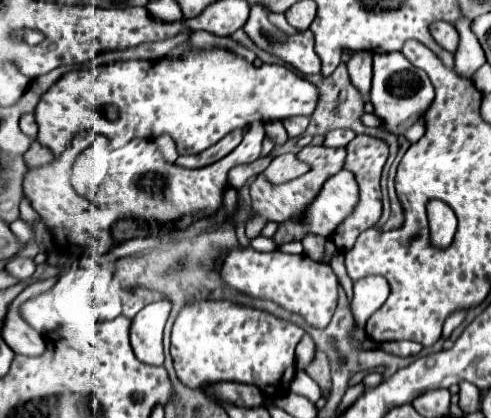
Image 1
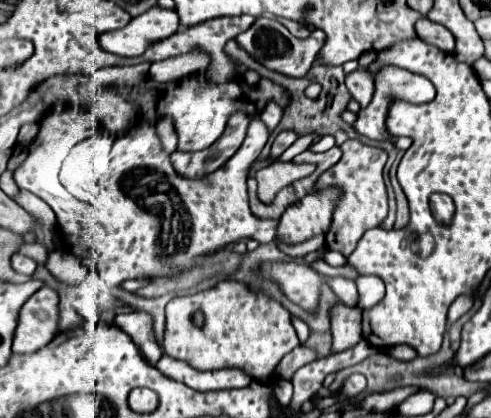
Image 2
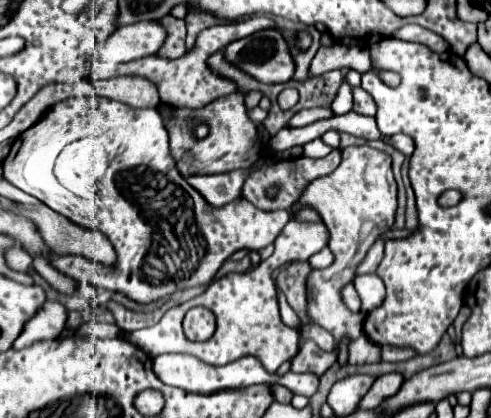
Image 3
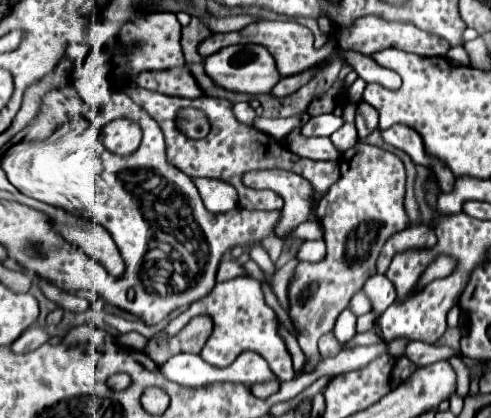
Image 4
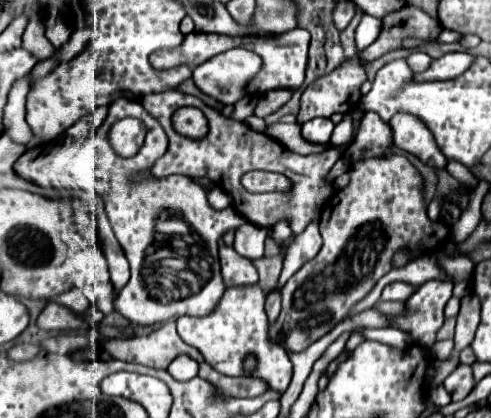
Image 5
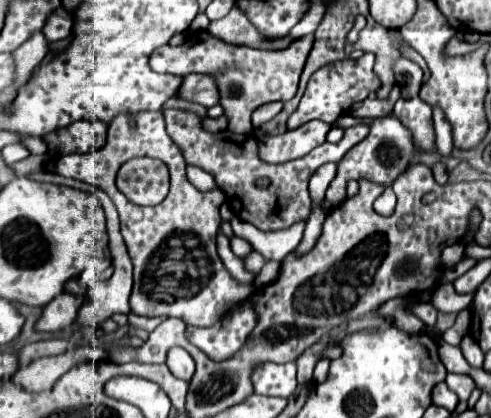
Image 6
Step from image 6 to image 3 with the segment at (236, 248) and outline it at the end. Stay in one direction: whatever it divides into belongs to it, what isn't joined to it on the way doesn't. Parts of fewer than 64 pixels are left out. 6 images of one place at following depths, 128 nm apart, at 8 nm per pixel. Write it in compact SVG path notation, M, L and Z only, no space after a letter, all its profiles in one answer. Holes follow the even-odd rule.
M278 290L278 302L280 302L280 316L282 316L282 322L286 324L286 326L290 326L290 328L296 328L296 330L300 330L300 318L294 314L294 310L288 306L288 302L284 300L284 296L282 296L282 292Z

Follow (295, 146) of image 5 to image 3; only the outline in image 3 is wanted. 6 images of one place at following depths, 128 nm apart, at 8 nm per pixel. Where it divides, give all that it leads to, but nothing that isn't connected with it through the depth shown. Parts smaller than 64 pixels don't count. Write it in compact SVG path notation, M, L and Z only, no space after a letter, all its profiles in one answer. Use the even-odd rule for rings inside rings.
M316 138L316 140L312 140L312 142L308 142L308 144L304 146L304 156L320 158L320 156L326 156L330 150L332 150L332 148L330 148L328 144L324 144L320 138Z

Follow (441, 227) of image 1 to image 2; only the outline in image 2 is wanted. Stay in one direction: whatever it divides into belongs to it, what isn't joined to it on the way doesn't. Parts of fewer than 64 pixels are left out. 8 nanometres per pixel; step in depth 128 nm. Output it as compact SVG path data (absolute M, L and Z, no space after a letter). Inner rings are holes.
M432 194L430 196L430 212L434 216L434 220L438 224L444 224L448 226L454 218L454 202L450 196L444 196L444 194Z

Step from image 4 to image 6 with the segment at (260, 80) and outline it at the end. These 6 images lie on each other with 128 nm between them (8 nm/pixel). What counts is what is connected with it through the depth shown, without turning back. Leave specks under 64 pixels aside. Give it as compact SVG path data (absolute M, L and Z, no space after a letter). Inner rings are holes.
M188 74L180 86L180 94L188 100L204 104L206 108L220 104L216 76L210 74Z

